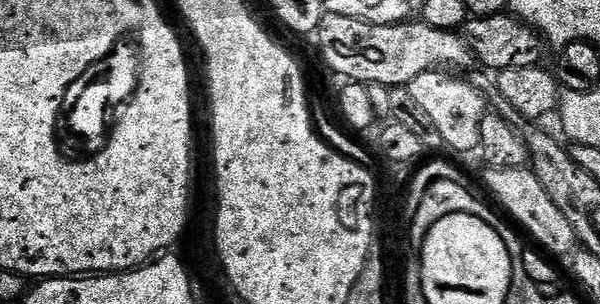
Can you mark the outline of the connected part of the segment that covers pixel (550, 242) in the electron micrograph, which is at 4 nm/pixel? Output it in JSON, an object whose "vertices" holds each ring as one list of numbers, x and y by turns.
{"vertices":[[523,167,521,169,487,168,485,172,486,185,490,188,491,195,499,201,497,204,531,238,534,236,548,252,555,253,558,257,567,256,566,258,569,258,579,248,578,236,576,231,572,231,572,223,568,223,568,219,564,219,564,214,560,212,560,207,556,207,556,203,552,203,552,199,548,199,548,191,544,191,544,187,540,187,540,179,536,179,533,171]]}

